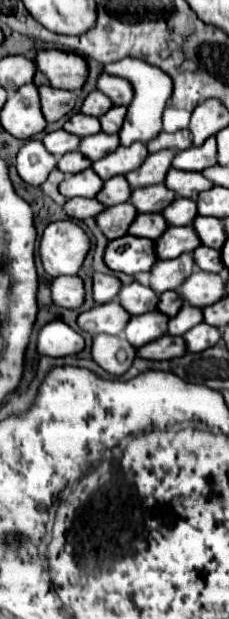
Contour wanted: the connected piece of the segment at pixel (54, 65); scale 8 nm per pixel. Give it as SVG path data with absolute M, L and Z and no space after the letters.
M44 49L36 57L38 71L34 83L54 89L82 89L88 79L88 63L82 55L58 49Z

